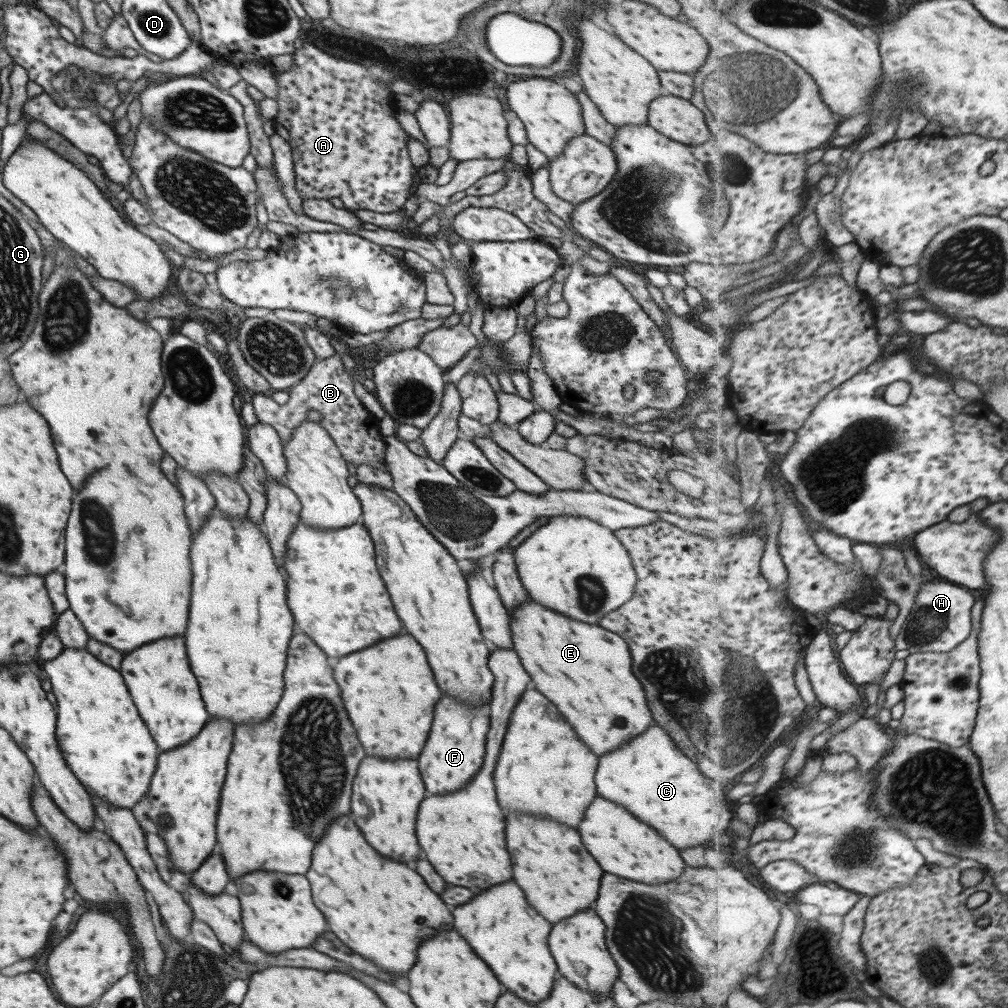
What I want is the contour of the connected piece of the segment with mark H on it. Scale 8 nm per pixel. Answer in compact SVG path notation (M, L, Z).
M926 581L917 594L915 607L912 608L898 638L895 640L897 650L909 653L951 652L963 644L973 632L971 614L977 601L972 590L947 581Z

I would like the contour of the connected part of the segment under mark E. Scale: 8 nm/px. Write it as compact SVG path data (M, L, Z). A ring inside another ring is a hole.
M525 598L521 606L508 615L511 643L523 670L529 675L530 685L539 690L561 712L577 738L599 758L611 750L621 748L625 742L637 738L651 726L651 712L645 704L643 687L631 670L631 655L627 643L617 634L599 628L598 624L585 624L557 614Z

